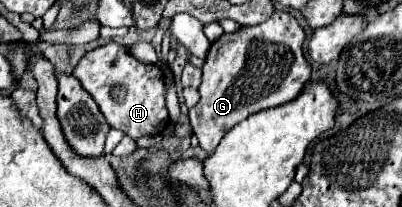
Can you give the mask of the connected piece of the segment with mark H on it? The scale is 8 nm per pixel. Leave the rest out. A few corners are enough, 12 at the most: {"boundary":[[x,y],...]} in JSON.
{"boundary":[[108,41],[72,73],[132,139],[168,125],[164,71]]}

